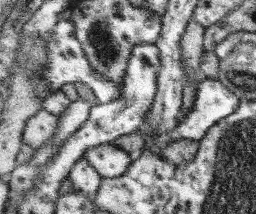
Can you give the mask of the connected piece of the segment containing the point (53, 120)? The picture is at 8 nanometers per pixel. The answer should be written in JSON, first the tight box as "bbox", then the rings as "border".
{"bbox":[23,107,60,150],"border":[[[43,107],[37,115],[28,119],[23,134],[24,143],[35,150],[45,147],[58,134],[60,118]]]}

